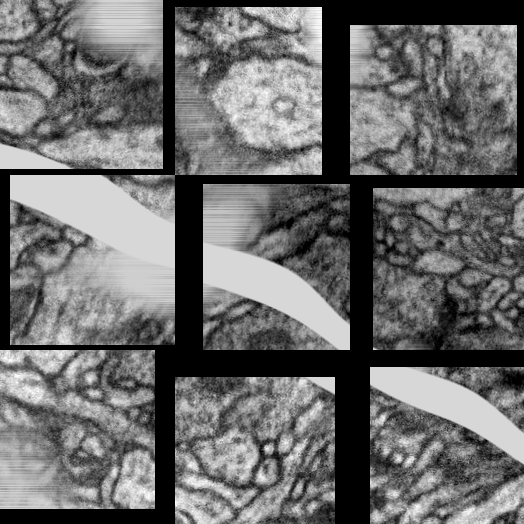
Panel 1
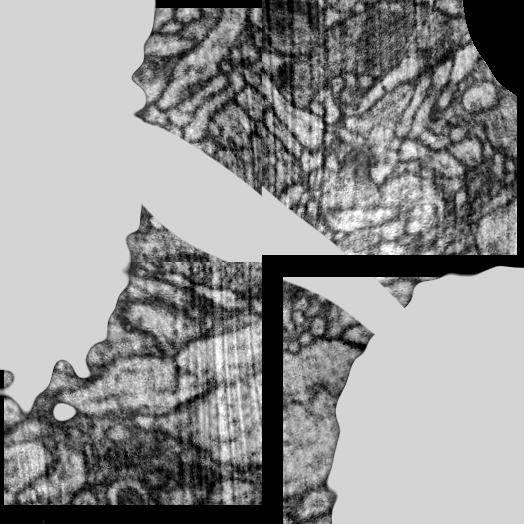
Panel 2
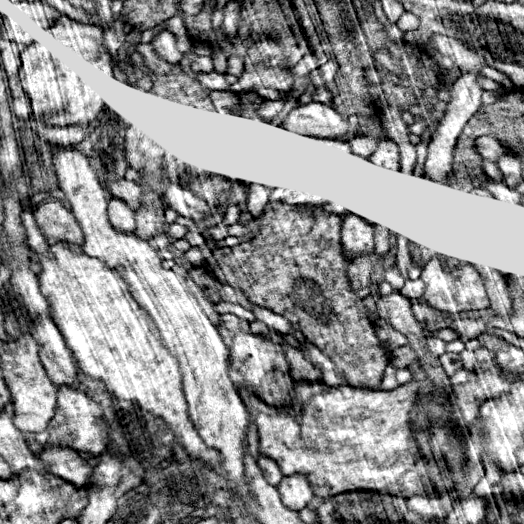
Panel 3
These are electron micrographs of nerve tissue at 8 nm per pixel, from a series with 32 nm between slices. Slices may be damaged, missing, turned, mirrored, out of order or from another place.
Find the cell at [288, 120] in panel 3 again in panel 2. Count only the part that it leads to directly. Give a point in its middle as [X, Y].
[309, 129]

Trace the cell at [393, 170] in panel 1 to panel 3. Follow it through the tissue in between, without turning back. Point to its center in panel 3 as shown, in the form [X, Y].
[58, 224]

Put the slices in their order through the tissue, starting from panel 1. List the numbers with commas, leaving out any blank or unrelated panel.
1, 2, 3

